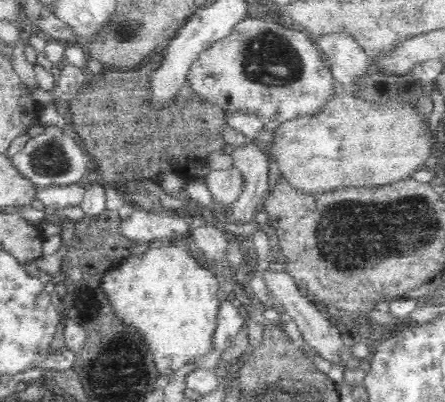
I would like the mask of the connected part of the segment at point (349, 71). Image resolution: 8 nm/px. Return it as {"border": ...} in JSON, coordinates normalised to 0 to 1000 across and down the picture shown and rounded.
{"border":[[[782,80],[721,85],[706,102],[733,154],[744,159],[751,199],[771,204],[800,234],[798,194],[834,179],[834,149],[818,119]]]}

